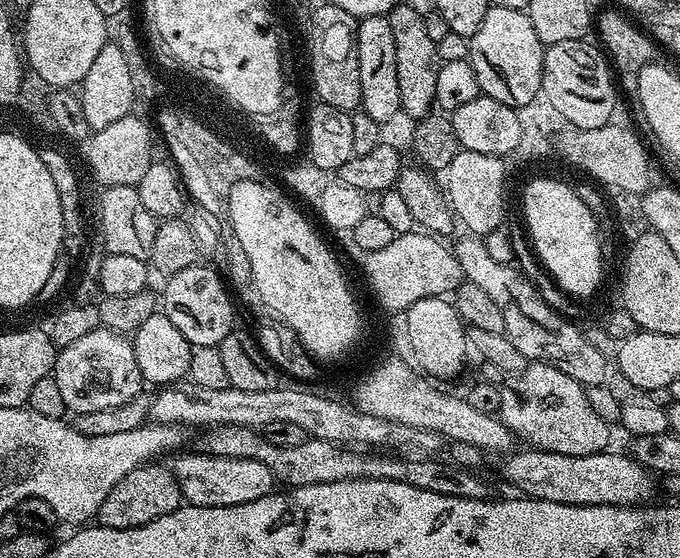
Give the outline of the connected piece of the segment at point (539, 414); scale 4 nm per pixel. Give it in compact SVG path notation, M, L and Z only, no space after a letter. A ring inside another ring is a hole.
M525 363L519 374L501 387L502 406L498 418L512 431L517 441L525 440L525 445L540 448L543 452L585 456L605 451L613 429L598 416L588 398L585 385L574 382L570 374L562 374L549 364Z

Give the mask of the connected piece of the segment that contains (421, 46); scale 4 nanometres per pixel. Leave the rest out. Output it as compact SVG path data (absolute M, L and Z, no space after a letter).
M404 2L386 13L390 22L390 31L394 34L394 54L398 58L398 98L400 111L406 117L412 116L413 121L424 119L433 111L436 103L434 85L438 83L438 70L442 63L436 52L434 38L426 31L425 13Z

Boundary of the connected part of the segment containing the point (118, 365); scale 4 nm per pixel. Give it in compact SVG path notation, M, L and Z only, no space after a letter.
M103 326L59 349L54 375L62 390L62 402L66 402L72 414L110 410L110 406L122 406L142 392L138 358L134 358L131 339Z

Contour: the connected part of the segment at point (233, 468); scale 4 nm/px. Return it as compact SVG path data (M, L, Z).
M193 450L186 456L179 456L175 457L176 461L171 461L170 467L176 475L181 497L194 506L238 506L242 502L254 502L274 491L274 481L270 470L262 466L262 462L254 462L252 458L218 458L207 456L198 450Z

